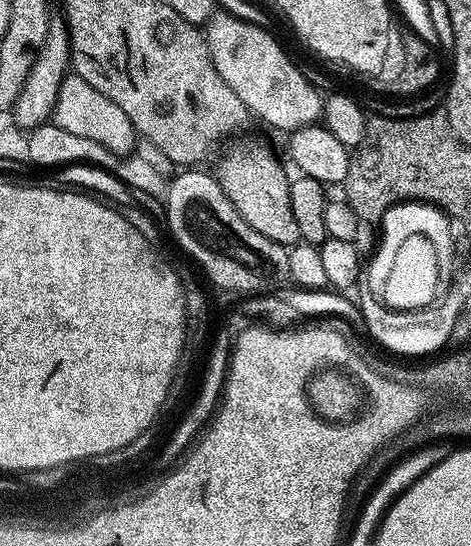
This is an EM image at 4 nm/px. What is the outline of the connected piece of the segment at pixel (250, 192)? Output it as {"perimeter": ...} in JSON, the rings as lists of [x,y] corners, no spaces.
{"perimeter":[[[245,141],[241,145],[241,161],[225,161],[215,169],[218,183],[223,187],[227,199],[235,203],[235,211],[275,243],[292,247],[301,241],[295,214],[291,212],[289,194],[290,174],[285,174],[281,161],[265,145],[257,141]]]}

